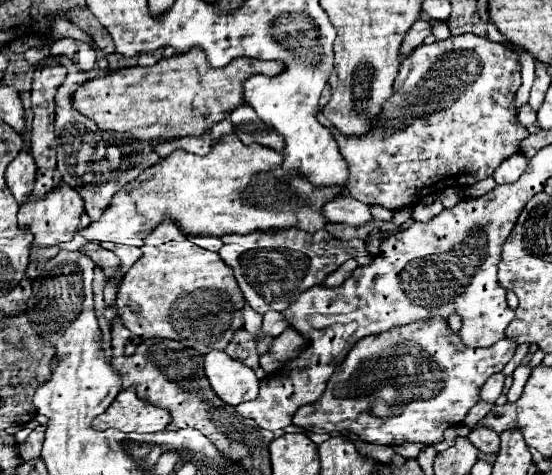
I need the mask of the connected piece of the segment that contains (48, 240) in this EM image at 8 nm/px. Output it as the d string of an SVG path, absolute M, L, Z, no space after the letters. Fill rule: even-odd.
M62 183L62 187L52 189L44 199L26 201L18 211L18 225L20 225L20 229L28 229L34 235L34 241L30 243L30 247L42 249L42 247L60 245L64 241L72 241L72 237L76 235L76 231L80 227L82 213L84 213L82 197L78 195L76 189Z

